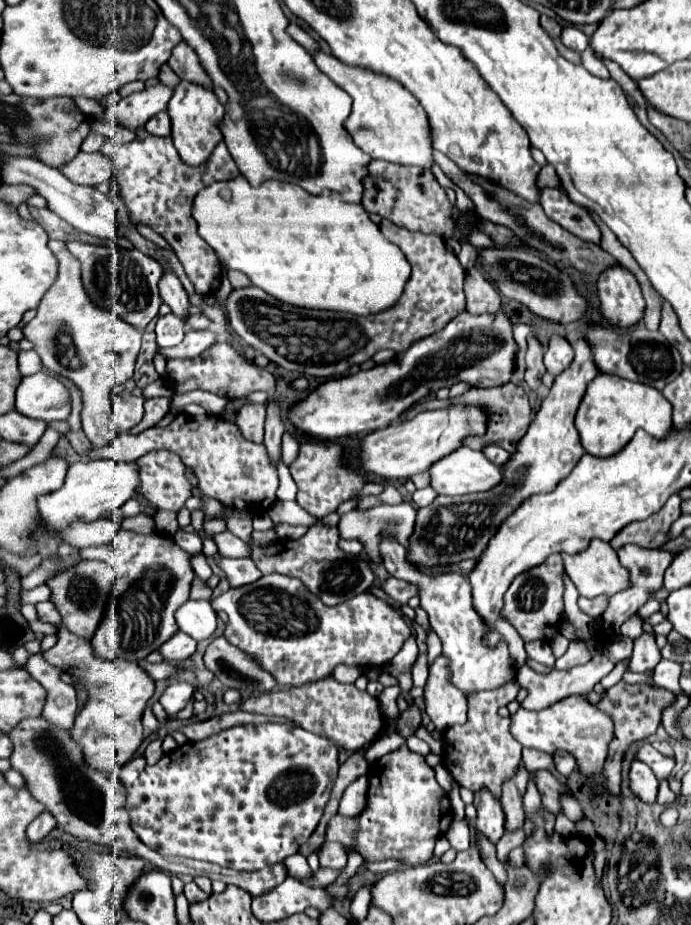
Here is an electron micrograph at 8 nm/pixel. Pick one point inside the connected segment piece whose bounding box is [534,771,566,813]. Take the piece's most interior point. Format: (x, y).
(547, 784)

